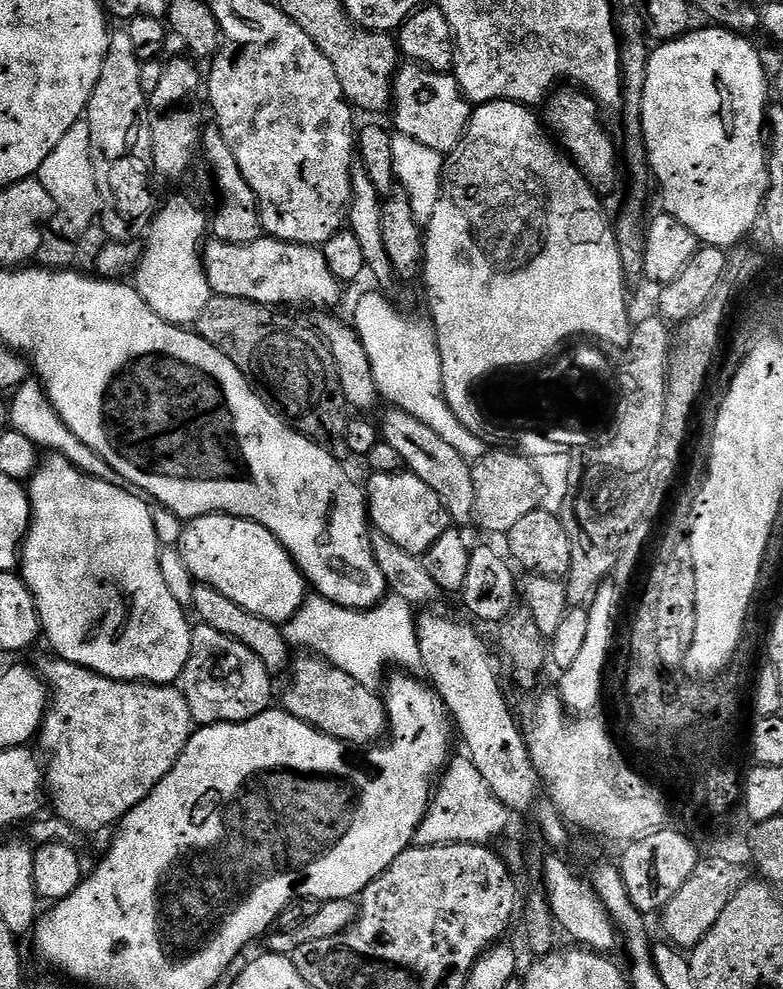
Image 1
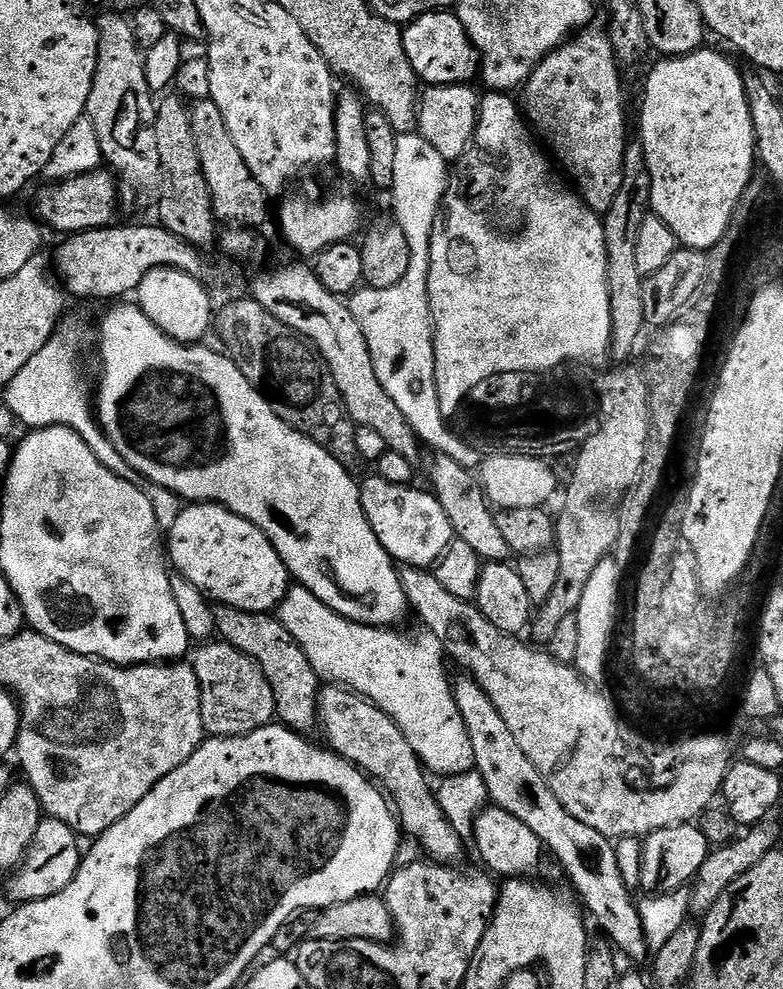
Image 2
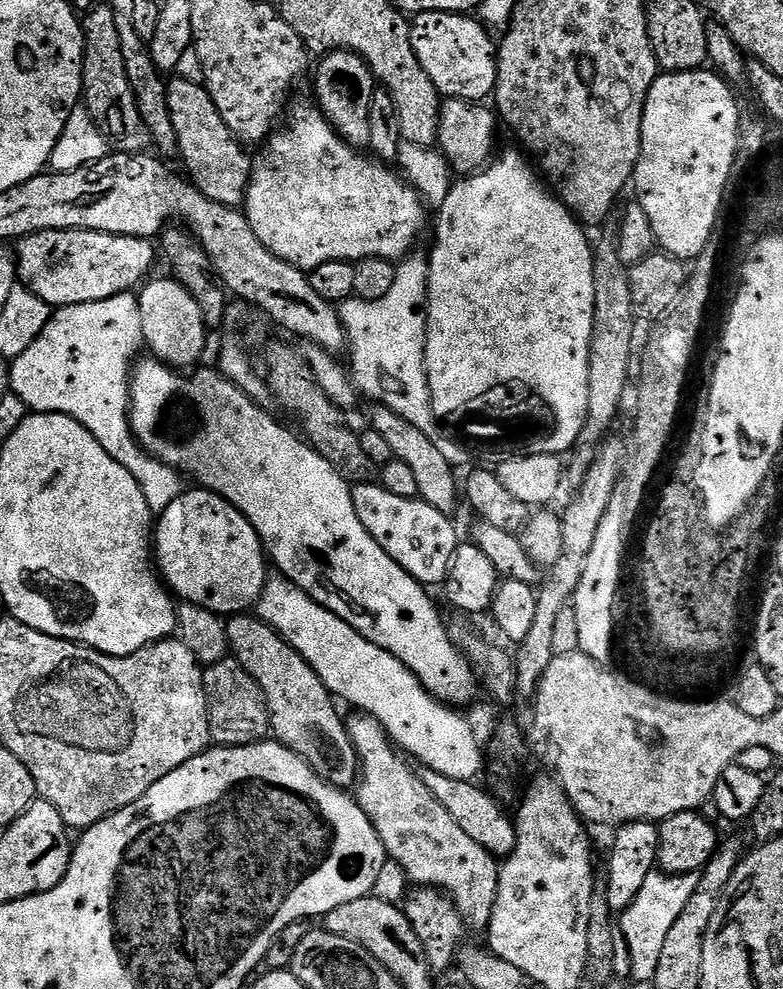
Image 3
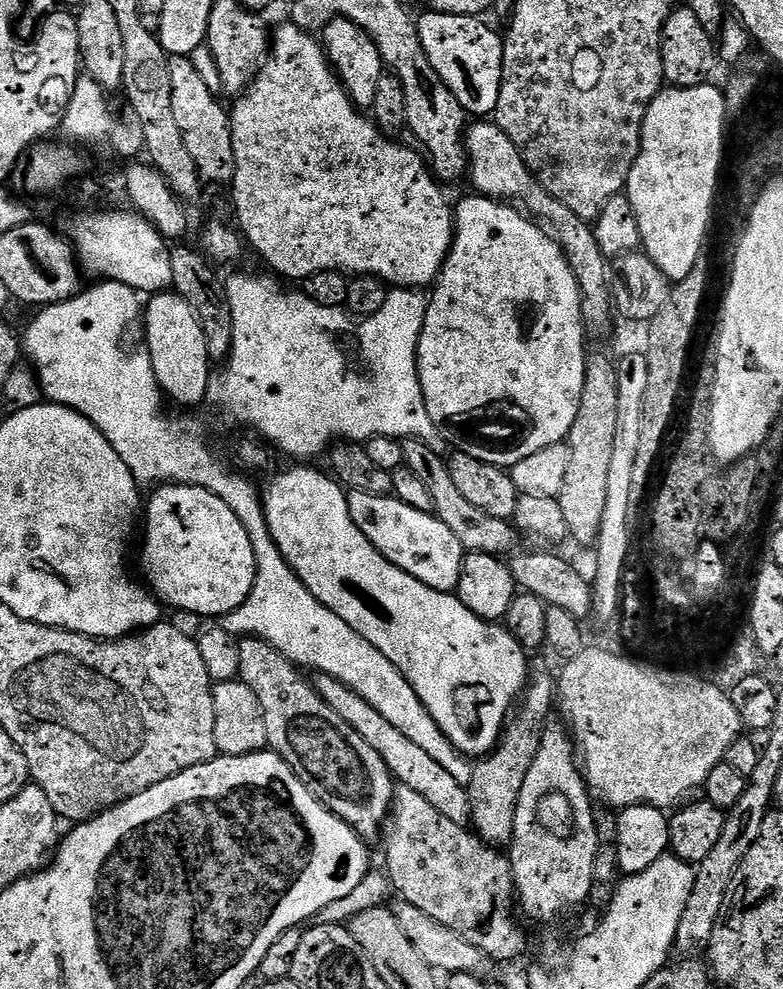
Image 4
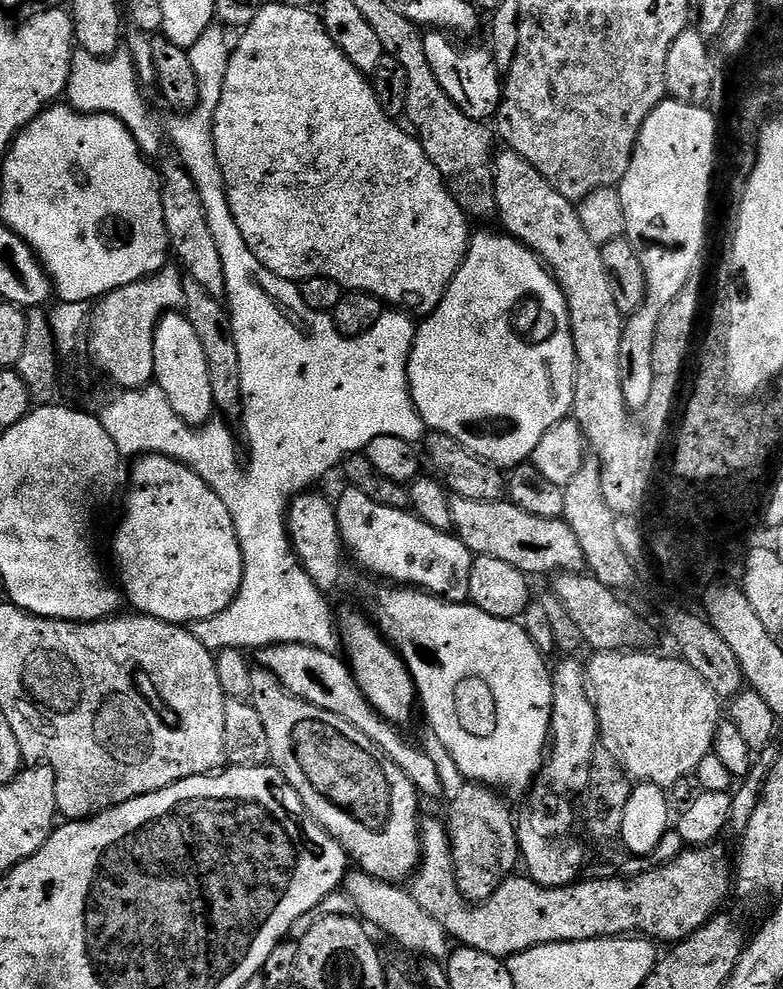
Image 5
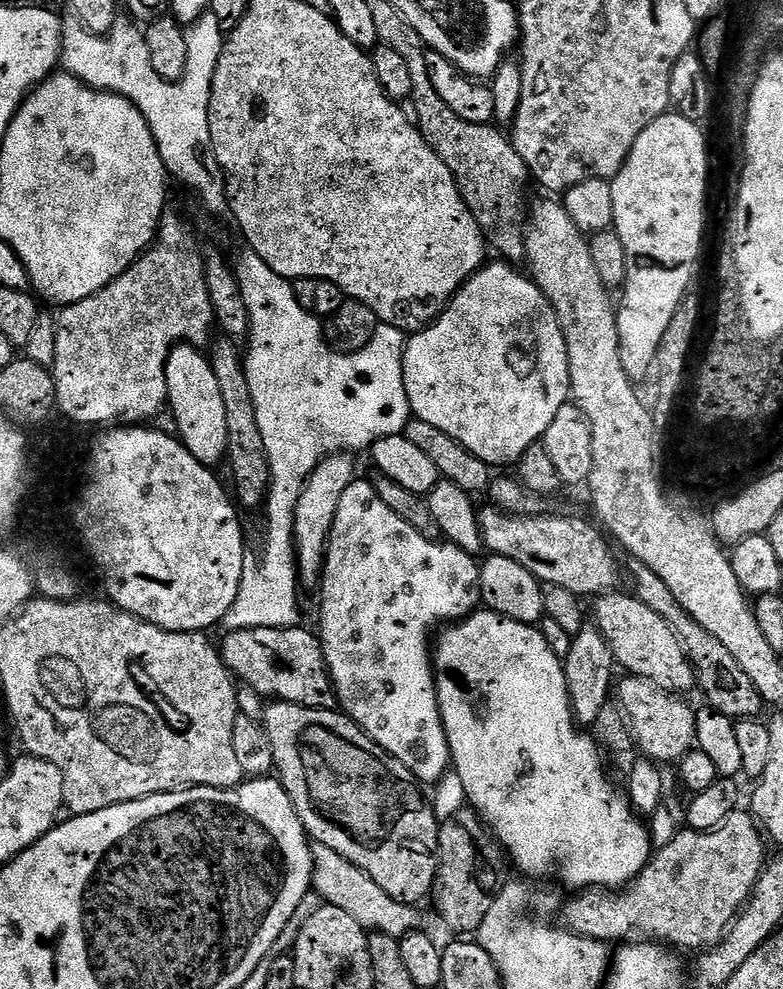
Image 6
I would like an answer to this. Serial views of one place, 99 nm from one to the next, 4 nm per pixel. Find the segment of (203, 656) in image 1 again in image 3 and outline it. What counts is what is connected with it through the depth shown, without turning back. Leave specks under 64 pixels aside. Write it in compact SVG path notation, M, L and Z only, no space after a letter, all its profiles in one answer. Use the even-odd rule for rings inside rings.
M234 658L218 660L204 668L204 689L208 703L208 735L213 745L237 748L258 744L269 735L266 698L258 682L254 682Z

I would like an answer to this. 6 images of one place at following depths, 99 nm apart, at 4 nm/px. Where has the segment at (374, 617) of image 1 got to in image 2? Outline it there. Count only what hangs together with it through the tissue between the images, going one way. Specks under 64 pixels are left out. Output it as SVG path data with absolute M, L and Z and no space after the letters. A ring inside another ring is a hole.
M299 586L289 587L278 609L278 619L290 634L294 634L294 642L302 646L302 654L310 658L310 666L314 666L316 675L321 681L332 686L343 686L350 692L364 696L374 706L378 706L406 734L406 742L414 746L414 754L418 754L420 763L429 773L443 778L452 775L466 774L476 766L474 746L470 746L470 734L466 730L466 722L462 722L462 714L458 710L458 702L452 693L453 681L448 680L448 672L444 669L446 653L444 647L430 634L424 636L403 636L392 628L371 628L368 624L356 624L345 616L339 616L330 610L310 590Z

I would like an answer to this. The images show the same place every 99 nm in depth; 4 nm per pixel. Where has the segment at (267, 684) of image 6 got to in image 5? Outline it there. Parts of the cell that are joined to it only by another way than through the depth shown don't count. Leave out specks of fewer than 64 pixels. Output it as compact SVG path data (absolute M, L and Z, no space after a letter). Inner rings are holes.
M271 644L268 648L259 649L258 656L259 667L274 674L278 682L290 690L290 694L322 710L330 710L330 714L338 714L338 718L350 722L354 730L362 730L362 734L366 734L366 738L370 738L370 742L374 742L374 746L378 746L378 750L382 750L382 754L386 754L386 758L390 758L390 762L394 762L394 766L398 766L398 770L402 770L402 774L414 782L421 797L444 796L442 778L438 778L438 766L434 766L434 758L430 758L430 754L419 743L411 744L400 733L403 731L397 725L391 724L386 717L378 714L378 710L374 710L374 706L370 706L358 682L352 677L352 669L336 652L301 644Z

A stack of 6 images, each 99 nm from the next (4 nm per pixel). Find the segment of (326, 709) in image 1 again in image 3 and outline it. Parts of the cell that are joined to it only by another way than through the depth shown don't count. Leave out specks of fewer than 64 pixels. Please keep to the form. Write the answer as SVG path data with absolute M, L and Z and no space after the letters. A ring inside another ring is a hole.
M363 714L352 715L356 716L347 717L346 723L348 737L360 759L360 809L370 818L378 838L382 838L387 859L398 862L413 885L439 889L464 920L465 929L483 933L498 894L497 857L478 846L478 842L450 818L442 802L426 790L426 782L420 780L413 765L397 751L388 731L377 720Z

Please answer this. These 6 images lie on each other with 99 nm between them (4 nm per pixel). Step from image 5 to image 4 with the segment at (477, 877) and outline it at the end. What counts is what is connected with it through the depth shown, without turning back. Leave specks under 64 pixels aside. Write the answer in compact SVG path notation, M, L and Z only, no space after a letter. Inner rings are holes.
M540 664L528 673L528 682L524 685L522 695L517 699L502 731L500 741L495 748L486 756L481 756L472 765L472 777L466 785L470 806L474 817L475 835L483 843L489 846L508 846L512 842L512 831L514 830L514 814L518 810L518 794L522 794L522 785L526 782L526 774L530 770L530 762L534 762L534 754L538 754L544 725L549 723L548 716L554 712L554 676L548 673L548 668Z

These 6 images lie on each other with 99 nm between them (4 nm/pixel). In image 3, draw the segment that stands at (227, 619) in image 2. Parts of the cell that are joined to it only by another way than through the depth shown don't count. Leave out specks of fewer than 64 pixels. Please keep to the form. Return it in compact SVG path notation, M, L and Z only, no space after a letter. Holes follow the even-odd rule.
M237 614L227 621L227 630L229 653L243 666L246 674L250 674L254 682L258 682L266 698L268 727L276 743L298 754L328 784L333 784L335 788L351 789L351 784L355 785L358 780L360 759L348 737L347 723L342 716L340 720L339 714L336 713L337 701L322 682L322 678L314 674L310 662L306 662L306 658L302 658L302 654L298 654L298 650L294 650L294 646L290 646L290 642L286 642L282 634L278 634L274 626L261 620L259 615Z

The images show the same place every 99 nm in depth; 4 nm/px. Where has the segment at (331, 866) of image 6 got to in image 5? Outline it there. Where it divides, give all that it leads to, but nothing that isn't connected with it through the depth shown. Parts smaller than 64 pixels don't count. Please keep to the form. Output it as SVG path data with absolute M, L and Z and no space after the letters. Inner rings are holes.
M359 870L349 871L344 878L343 891L347 892L356 907L359 919L373 929L381 928L396 944L401 944L408 952L417 952L417 957L443 961L450 952L450 937L418 902L414 902L407 887L391 880L379 880Z

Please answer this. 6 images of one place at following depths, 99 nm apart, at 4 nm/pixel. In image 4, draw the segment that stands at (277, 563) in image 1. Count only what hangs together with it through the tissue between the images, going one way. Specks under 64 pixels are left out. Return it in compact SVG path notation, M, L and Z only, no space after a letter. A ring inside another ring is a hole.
M166 484L155 489L152 497L146 500L148 525L144 528L144 576L147 587L161 605L172 610L190 610L197 618L204 616L229 616L246 598L256 577L254 546L250 546L250 534L246 534L242 522L234 515L234 510L210 494L189 484Z

